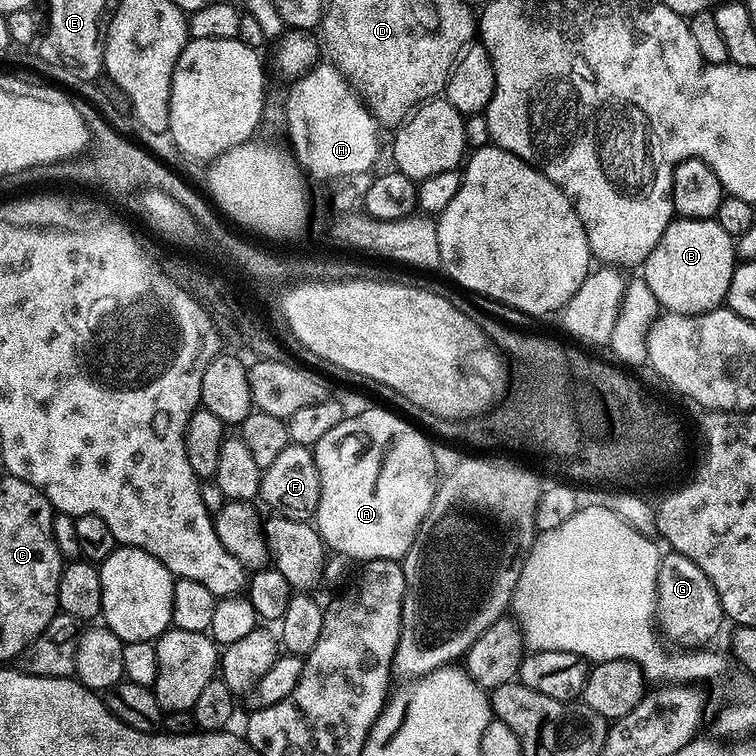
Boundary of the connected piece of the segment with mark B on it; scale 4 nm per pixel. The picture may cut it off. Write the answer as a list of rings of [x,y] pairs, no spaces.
[[[714,218],[673,219],[658,246],[644,259],[642,277],[664,312],[693,316],[721,307],[727,301],[730,278],[738,263],[734,238]]]

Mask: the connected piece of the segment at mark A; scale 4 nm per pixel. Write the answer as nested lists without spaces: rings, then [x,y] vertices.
[[[371,406],[356,417],[344,417],[334,430],[318,438],[314,446],[320,475],[320,497],[314,527],[331,551],[333,548],[355,562],[400,560],[404,557],[434,502],[438,487],[433,441],[411,419],[392,412]]]

